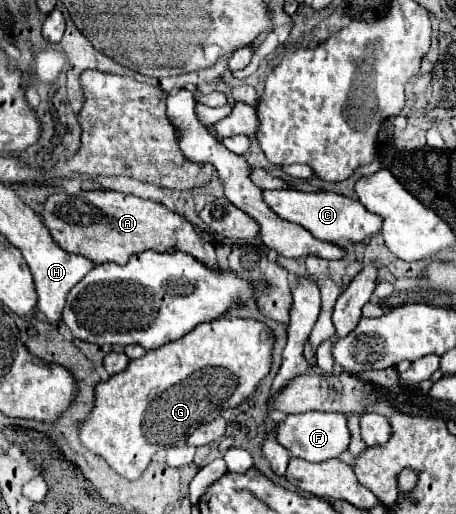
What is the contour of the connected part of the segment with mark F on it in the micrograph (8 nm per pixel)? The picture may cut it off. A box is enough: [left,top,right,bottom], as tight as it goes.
[277,412,351,462]

